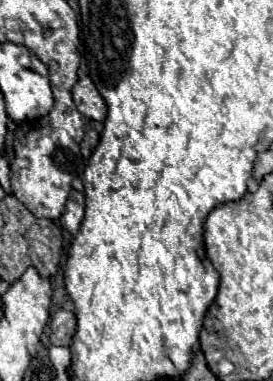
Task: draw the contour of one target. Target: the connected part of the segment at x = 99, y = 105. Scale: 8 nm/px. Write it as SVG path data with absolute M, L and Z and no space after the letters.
M89 76L79 78L79 82L73 86L73 102L77 106L77 110L89 118L89 120L99 120L103 122L107 116L107 106L105 100L101 98L101 94L97 92L95 84L91 82Z

